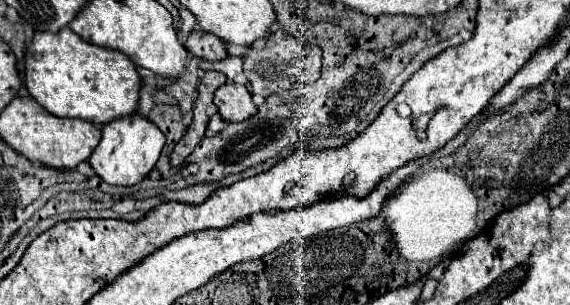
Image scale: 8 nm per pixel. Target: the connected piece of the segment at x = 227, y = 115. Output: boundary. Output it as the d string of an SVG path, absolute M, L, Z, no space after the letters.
M227 82L215 92L215 106L219 108L219 114L227 122L243 122L251 116L255 116L257 106L251 100L251 94L247 86Z

